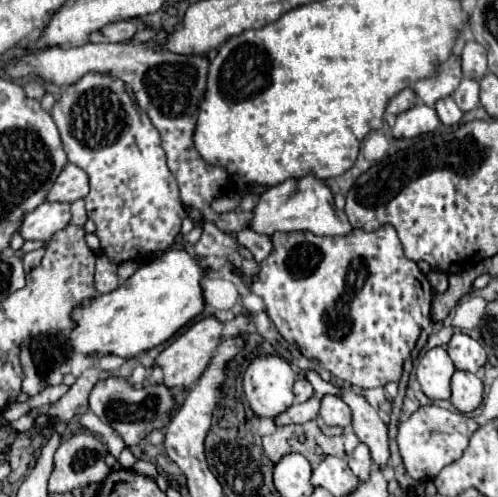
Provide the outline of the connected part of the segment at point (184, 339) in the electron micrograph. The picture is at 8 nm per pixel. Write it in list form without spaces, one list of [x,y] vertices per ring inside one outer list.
[[[208,316],[194,322],[156,358],[156,364],[164,370],[164,384],[168,384],[168,388],[176,388],[176,386],[190,388],[202,376],[204,368],[210,364],[210,358],[214,356],[216,346],[220,344],[220,338],[222,338],[222,322],[218,318]]]

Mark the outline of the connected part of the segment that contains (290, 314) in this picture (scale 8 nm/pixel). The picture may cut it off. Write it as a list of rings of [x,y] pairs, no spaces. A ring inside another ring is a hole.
[[[386,224],[374,232],[354,230],[348,236],[316,236],[306,230],[274,232],[272,236],[276,236],[276,250],[262,262],[258,282],[248,280],[246,284],[252,294],[264,300],[280,336],[342,382],[360,388],[398,382],[402,364],[410,356],[420,330],[430,324],[432,292],[428,292],[426,274],[418,272],[416,262],[404,258],[396,230]]]

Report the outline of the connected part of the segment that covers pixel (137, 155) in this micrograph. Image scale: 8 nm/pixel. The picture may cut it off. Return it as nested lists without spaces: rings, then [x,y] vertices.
[[[90,72],[64,90],[50,114],[60,130],[68,162],[76,164],[90,176],[90,194],[84,198],[84,202],[88,218],[96,224],[96,236],[100,238],[104,254],[114,264],[120,264],[146,254],[168,250],[180,232],[180,224],[186,218],[186,212],[180,204],[176,178],[166,166],[160,134],[148,116],[138,108],[132,92],[126,90],[126,84],[110,74]]]

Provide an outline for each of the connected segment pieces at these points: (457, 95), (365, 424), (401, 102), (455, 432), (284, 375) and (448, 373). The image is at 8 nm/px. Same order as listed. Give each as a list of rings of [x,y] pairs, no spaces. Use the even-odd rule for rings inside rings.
[[[462,78],[460,86],[458,86],[456,92],[452,94],[452,98],[456,100],[456,104],[458,104],[458,108],[460,108],[462,112],[468,112],[468,110],[474,110],[474,108],[480,104],[478,92],[480,92],[478,82],[468,80],[468,78]]]
[[[340,386],[340,390],[342,390],[342,400],[352,410],[354,434],[358,436],[360,442],[364,442],[370,448],[374,464],[386,466],[386,462],[390,458],[390,450],[388,450],[388,428],[380,420],[378,410],[374,406],[370,406],[368,400],[362,394],[356,394],[356,392],[348,390],[346,386]]]
[[[404,88],[396,98],[390,100],[386,112],[390,112],[390,114],[400,114],[400,112],[406,112],[408,108],[412,108],[416,102],[418,102],[418,98],[416,98],[416,94],[412,92],[412,88]]]
[[[422,406],[418,408],[406,422],[400,422],[398,428],[398,446],[408,474],[414,480],[432,480],[436,472],[440,472],[450,462],[458,460],[468,446],[470,436],[478,430],[474,418],[462,412],[450,412],[438,406]]]
[[[274,354],[256,356],[244,372],[244,392],[250,408],[260,418],[274,418],[292,406],[296,374],[290,364]]]
[[[432,348],[424,354],[416,368],[422,392],[432,400],[450,398],[450,378],[454,374],[454,364],[444,348]]]

